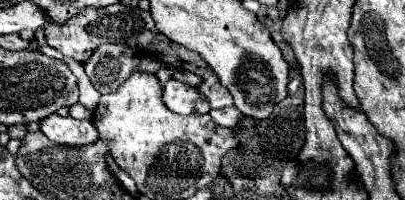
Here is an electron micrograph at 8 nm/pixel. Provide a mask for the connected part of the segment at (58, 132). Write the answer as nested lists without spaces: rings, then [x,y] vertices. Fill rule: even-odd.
[[[50,115],[42,119],[42,133],[58,143],[58,145],[68,145],[68,147],[82,147],[86,143],[96,143],[98,131],[92,125],[90,119],[72,119],[70,115]]]

